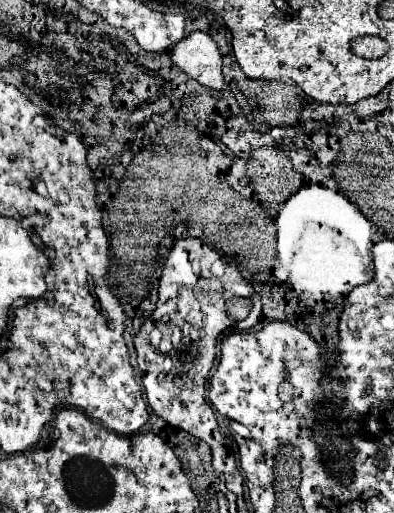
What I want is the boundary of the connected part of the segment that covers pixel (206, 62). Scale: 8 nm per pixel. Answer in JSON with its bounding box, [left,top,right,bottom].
[171,32,223,90]

